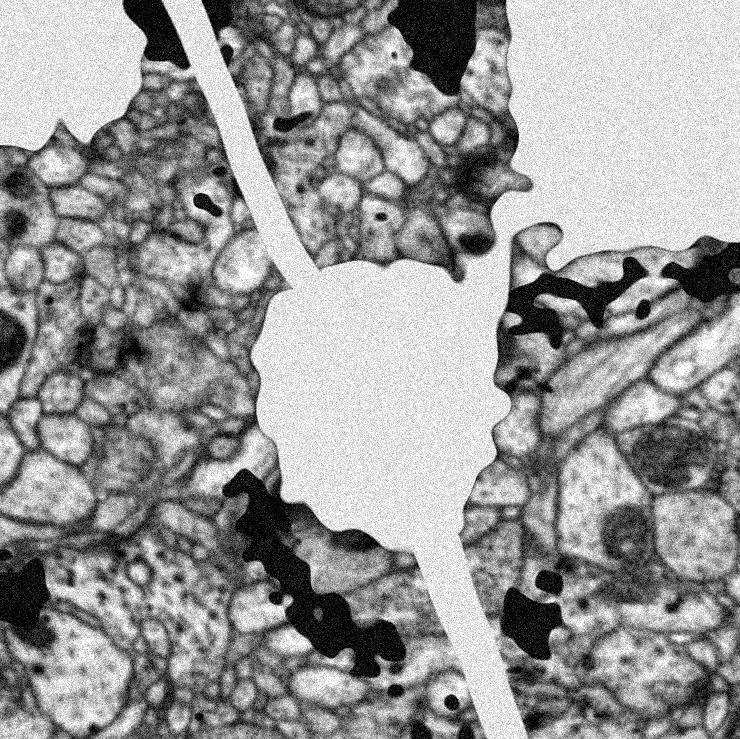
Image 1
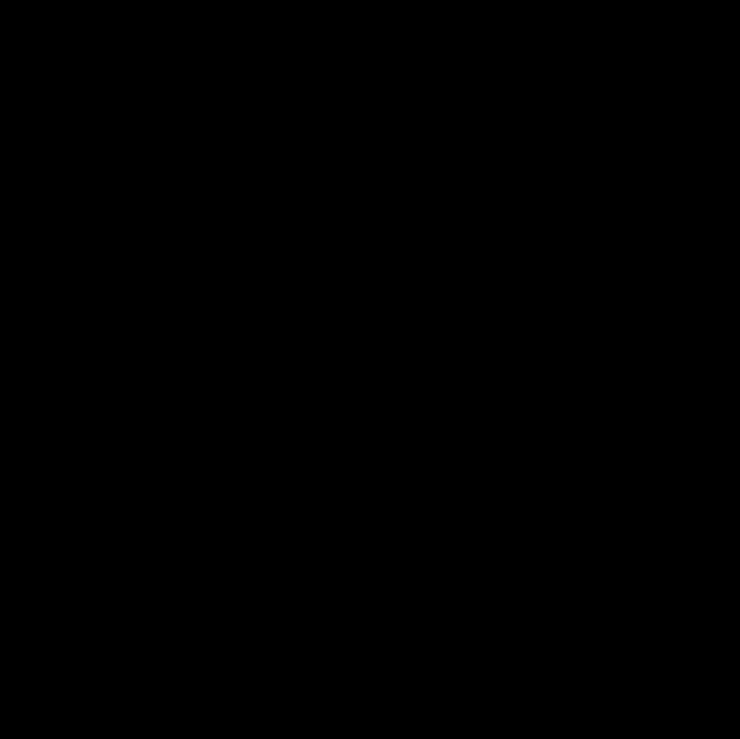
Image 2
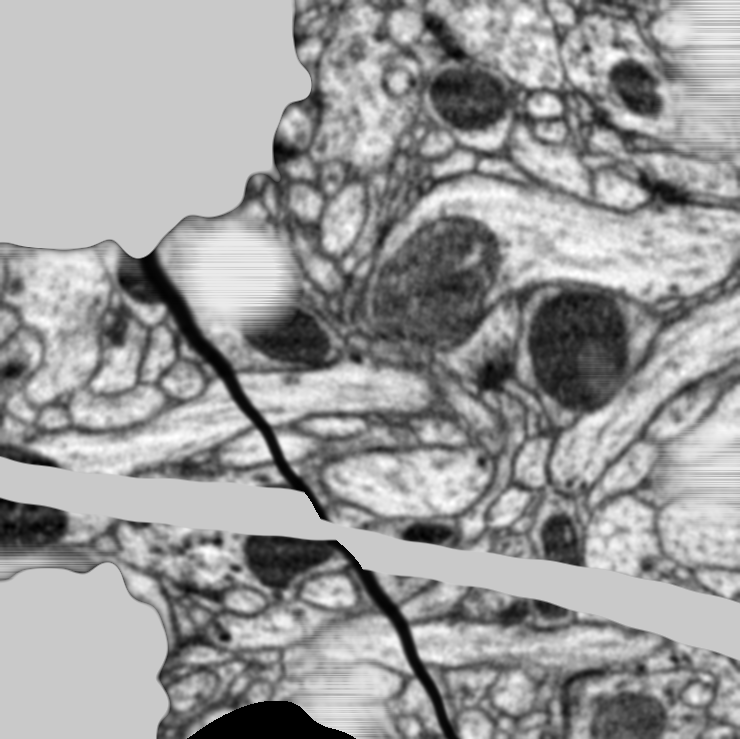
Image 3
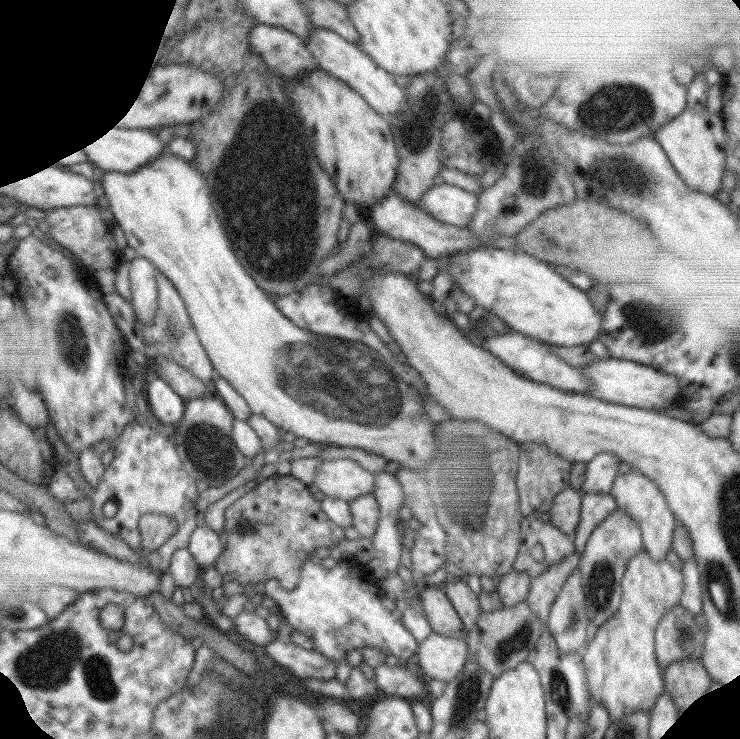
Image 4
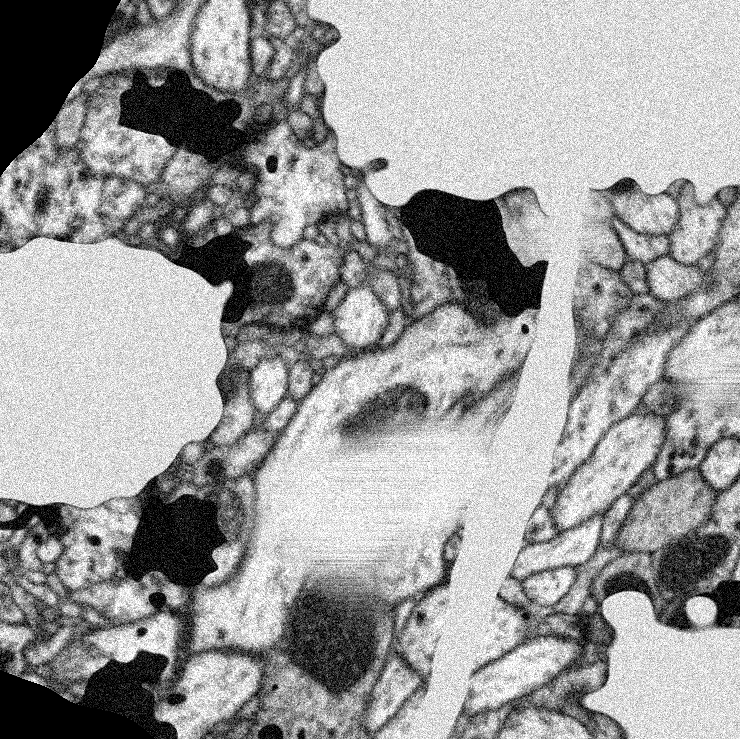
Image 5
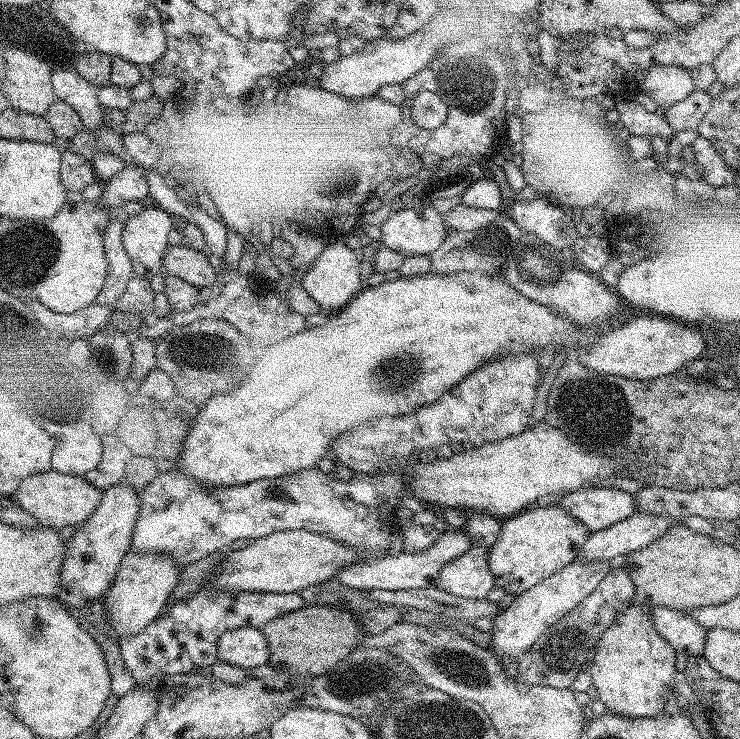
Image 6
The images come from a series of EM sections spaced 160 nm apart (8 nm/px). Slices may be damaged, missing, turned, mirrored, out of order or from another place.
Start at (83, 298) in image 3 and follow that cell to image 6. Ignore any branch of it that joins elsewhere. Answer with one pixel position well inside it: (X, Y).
(19, 448)

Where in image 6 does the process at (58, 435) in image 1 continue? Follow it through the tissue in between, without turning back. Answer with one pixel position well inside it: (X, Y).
(95, 554)

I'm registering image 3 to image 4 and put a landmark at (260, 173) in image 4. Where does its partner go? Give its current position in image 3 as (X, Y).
(607, 350)

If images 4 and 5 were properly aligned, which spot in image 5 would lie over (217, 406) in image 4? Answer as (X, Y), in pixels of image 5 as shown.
(248, 431)

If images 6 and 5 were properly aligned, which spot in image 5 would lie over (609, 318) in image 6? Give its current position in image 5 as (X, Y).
(229, 612)

